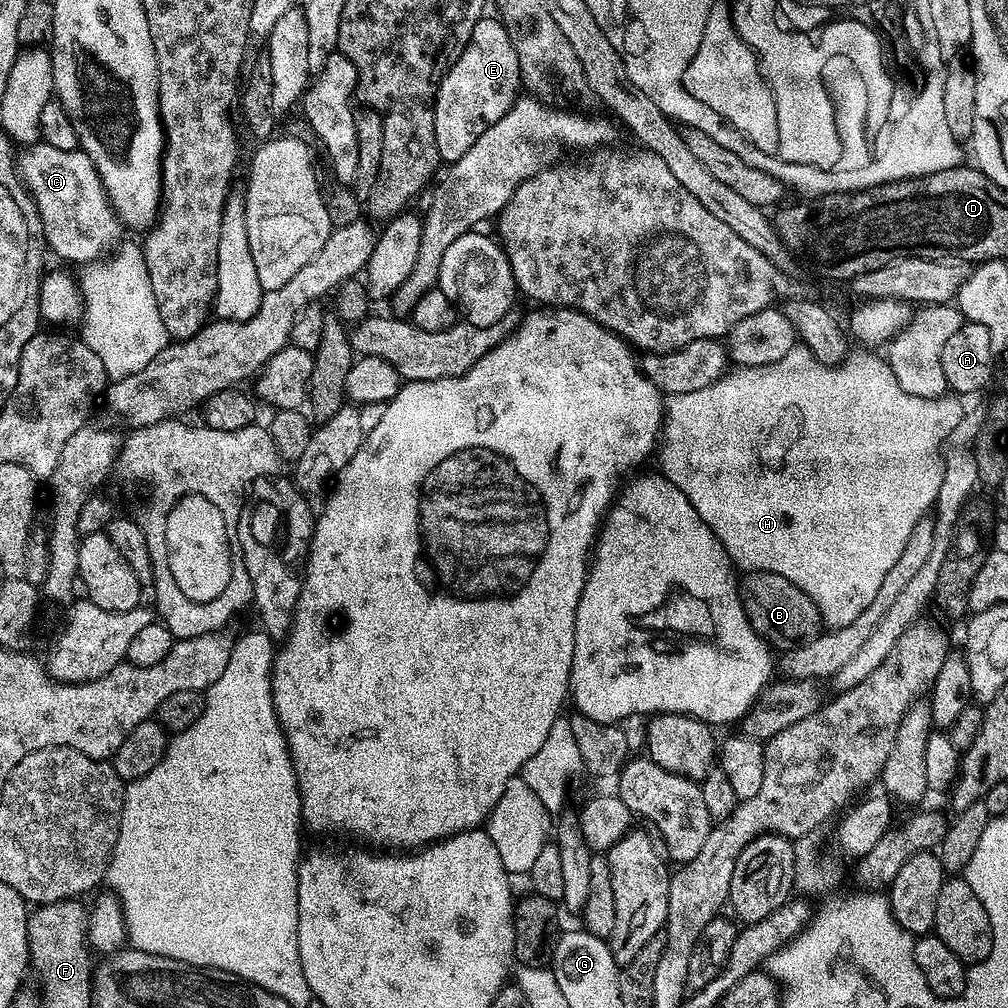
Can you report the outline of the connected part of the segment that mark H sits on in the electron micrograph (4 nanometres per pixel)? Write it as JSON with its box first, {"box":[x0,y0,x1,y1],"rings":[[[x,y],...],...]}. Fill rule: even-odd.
{"box":[658,346,966,629],"rings":[[[797,346],[786,354],[786,358],[778,358],[778,362],[749,368],[736,366],[703,390],[668,396],[664,405],[662,443],[658,448],[660,464],[664,467],[661,468],[663,476],[674,482],[674,486],[678,486],[686,498],[690,498],[690,506],[694,506],[694,510],[698,510],[698,518],[702,518],[702,522],[714,530],[730,554],[733,565],[740,570],[777,572],[782,574],[782,578],[790,578],[794,586],[810,594],[814,606],[818,606],[821,621],[829,629],[850,626],[850,622],[854,622],[854,618],[858,618],[858,614],[862,614],[862,610],[874,602],[882,578],[886,578],[890,566],[894,566],[902,550],[906,550],[906,542],[914,526],[918,526],[918,522],[933,511],[936,489],[944,481],[944,444],[966,411],[965,405],[960,405],[956,401],[959,399],[952,394],[937,396],[934,400],[906,394],[883,355],[872,350],[856,351],[831,368],[818,362],[808,347]]]}

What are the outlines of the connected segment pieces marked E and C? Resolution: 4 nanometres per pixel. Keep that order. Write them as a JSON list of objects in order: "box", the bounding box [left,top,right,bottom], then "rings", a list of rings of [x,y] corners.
[{"box":[434,15,521,161],"rings":[[[485,15],[474,26],[470,42],[442,78],[436,95],[434,138],[441,161],[462,158],[482,134],[517,100],[521,91],[518,54],[512,41],[513,33],[507,24],[495,15]]]},{"box":[20,142,122,262],"rings":[[[43,142],[27,145],[21,152],[20,179],[36,204],[51,255],[91,262],[111,253],[121,239],[122,225],[88,155],[79,150],[58,150],[58,146]]]}]

